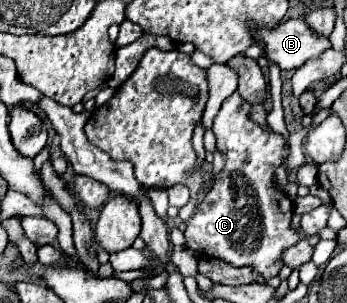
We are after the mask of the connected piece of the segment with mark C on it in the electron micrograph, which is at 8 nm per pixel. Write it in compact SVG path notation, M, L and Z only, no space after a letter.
M238 92L222 102L212 130L218 138L216 148L224 154L226 166L216 176L214 186L194 210L186 226L186 246L198 256L218 258L232 266L250 266L264 278L276 276L282 268L280 254L305 236L317 235L326 226L328 210L320 206L302 215L299 232L290 226L290 200L272 182L276 168L282 164L284 138L264 132L248 116L250 104Z

